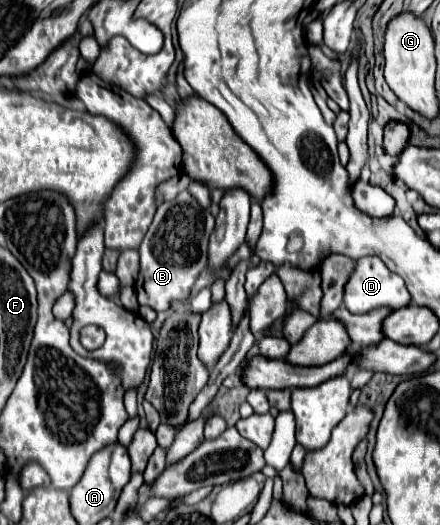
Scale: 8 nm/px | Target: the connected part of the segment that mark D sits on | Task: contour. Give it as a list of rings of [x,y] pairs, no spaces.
[[[359,257],[355,261],[355,273],[351,273],[351,281],[345,285],[345,295],[343,295],[343,305],[347,307],[349,313],[367,313],[377,307],[393,307],[401,309],[411,303],[411,295],[403,283],[401,277],[391,273],[385,263],[379,257]]]

